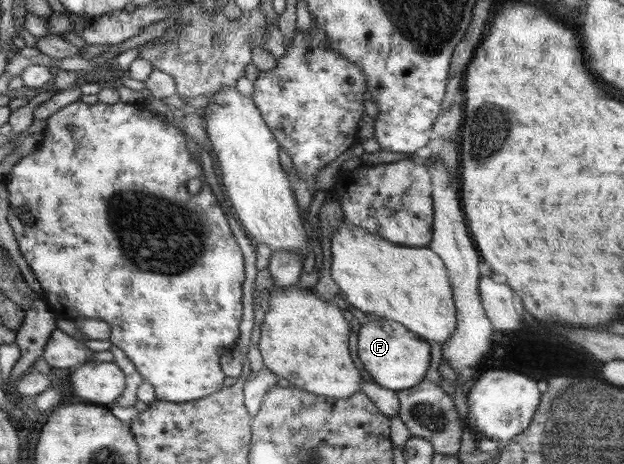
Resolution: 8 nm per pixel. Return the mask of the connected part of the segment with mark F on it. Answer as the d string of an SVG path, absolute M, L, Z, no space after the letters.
M374 317L361 325L358 331L358 357L376 384L399 392L418 385L428 367L430 367L430 345L418 339L416 334L408 331L404 325L393 320L374 321Z

